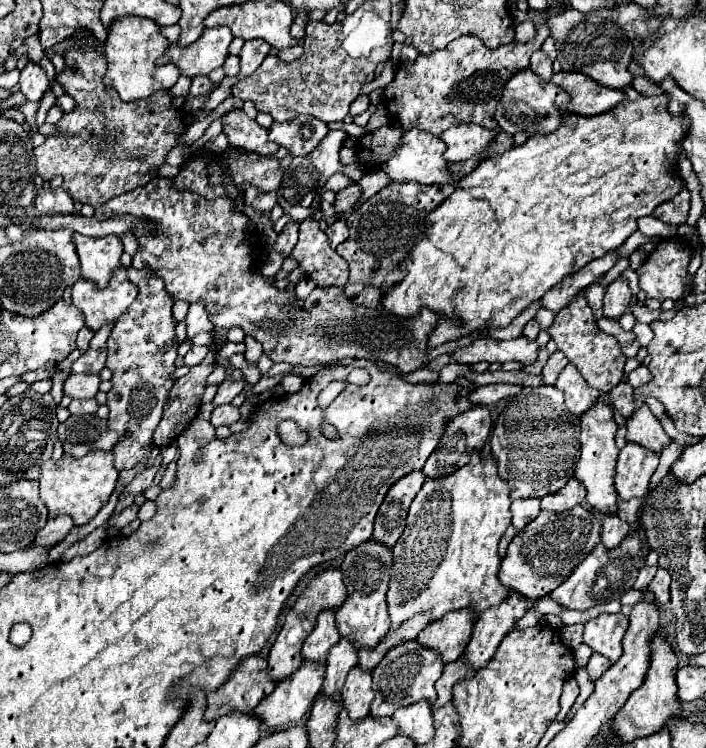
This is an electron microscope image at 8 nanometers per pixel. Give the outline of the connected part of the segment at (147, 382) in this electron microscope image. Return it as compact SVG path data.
M127 267L127 277L139 287L135 303L127 309L127 315L119 319L107 339L107 363L105 367L113 373L113 389L107 393L109 407L109 427L119 435L119 443L113 447L115 467L131 469L143 461L153 445L153 431L159 425L163 407L167 403L167 393L171 391L175 379L171 377L177 359L177 339L173 319L171 295L163 287L163 279L151 269Z

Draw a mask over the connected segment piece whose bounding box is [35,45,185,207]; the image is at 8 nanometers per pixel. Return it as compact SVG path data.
M75 45L65 53L65 71L57 75L57 83L65 91L69 91L69 95L77 101L77 107L71 113L65 113L63 119L57 123L61 131L59 135L49 135L43 145L35 147L37 173L45 181L51 181L53 177L61 175L63 189L73 197L73 201L81 201L93 207L99 207L109 199L151 181L153 169L165 163L165 155L175 145L181 145L179 135L185 131L185 117L179 117L179 113L175 113L175 109L171 107L173 99L169 97L167 91L159 91L139 101L121 101L119 95L111 91L111 87L103 85L105 69L107 69L105 57L93 47Z

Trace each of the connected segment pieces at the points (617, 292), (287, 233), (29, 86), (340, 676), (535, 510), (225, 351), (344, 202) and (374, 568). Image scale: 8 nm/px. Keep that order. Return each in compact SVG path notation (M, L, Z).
M621 275L617 277L613 283L607 285L605 289L605 297L603 297L603 311L605 317L609 319L619 319L625 313L625 307L631 299L631 289L629 289L629 281Z
M289 221L283 227L283 231L279 233L279 239L277 239L277 243L273 247L287 257L291 253L291 249L295 247L295 243L297 243L297 231L299 231L299 221Z
M29 61L25 65L25 69L21 69L19 87L21 87L21 93L29 101L39 101L43 97L43 93L47 91L47 87L49 87L49 81L47 81L47 75L45 75L43 67Z
M339 639L335 647L331 647L329 657L327 657L327 671L325 671L325 681L323 681L323 695L329 695L333 699L339 699L339 691L347 679L349 669L353 669L359 663L355 647L347 643L347 639Z
M517 499L511 503L511 513L513 513L513 525L517 529L517 533L539 515L541 507L539 507L539 499Z
M227 341L219 351L217 351L217 361L223 361L223 359L229 359L233 353L237 353L237 351L245 351L246 347L243 343L231 343L231 341Z
M351 183L351 185L345 187L343 191L339 191L337 197L335 197L335 203L333 203L335 213L345 213L345 211L349 211L349 209L353 207L353 203L359 199L359 195L361 195L361 191L359 191L359 185L357 185L357 183Z
M369 539L367 543L361 543L359 547L347 551L341 571L343 571L343 581L347 585L347 599L335 611L337 629L341 637L351 639L357 645L357 649L375 647L379 639L389 631L385 595L387 595L387 579L391 577L393 571L391 547L383 547L381 543Z

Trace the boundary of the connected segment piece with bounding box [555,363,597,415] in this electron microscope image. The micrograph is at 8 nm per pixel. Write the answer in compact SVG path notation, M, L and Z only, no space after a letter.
M571 363L559 373L555 387L565 393L565 405L573 415L583 415L597 399L597 391L589 387L579 369Z

